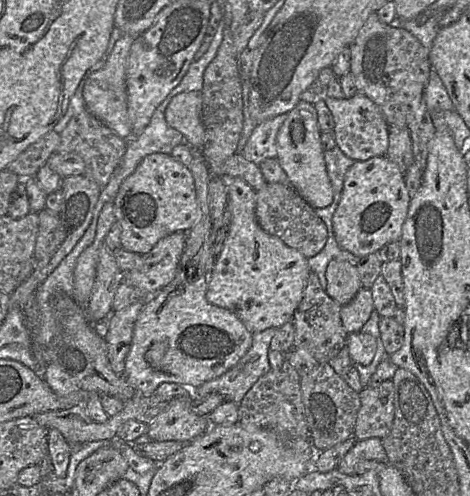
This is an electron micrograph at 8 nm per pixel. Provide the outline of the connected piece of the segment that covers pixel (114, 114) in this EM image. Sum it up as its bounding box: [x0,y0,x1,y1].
[82,34,136,140]

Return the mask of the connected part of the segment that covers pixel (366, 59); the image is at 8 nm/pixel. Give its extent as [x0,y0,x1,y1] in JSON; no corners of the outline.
[349,13,432,128]

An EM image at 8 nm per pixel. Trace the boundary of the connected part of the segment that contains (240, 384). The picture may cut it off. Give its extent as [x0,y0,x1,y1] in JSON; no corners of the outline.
[193,328,276,404]

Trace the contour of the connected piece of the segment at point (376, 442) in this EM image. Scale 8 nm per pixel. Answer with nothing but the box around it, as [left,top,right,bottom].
[338,438,388,475]

